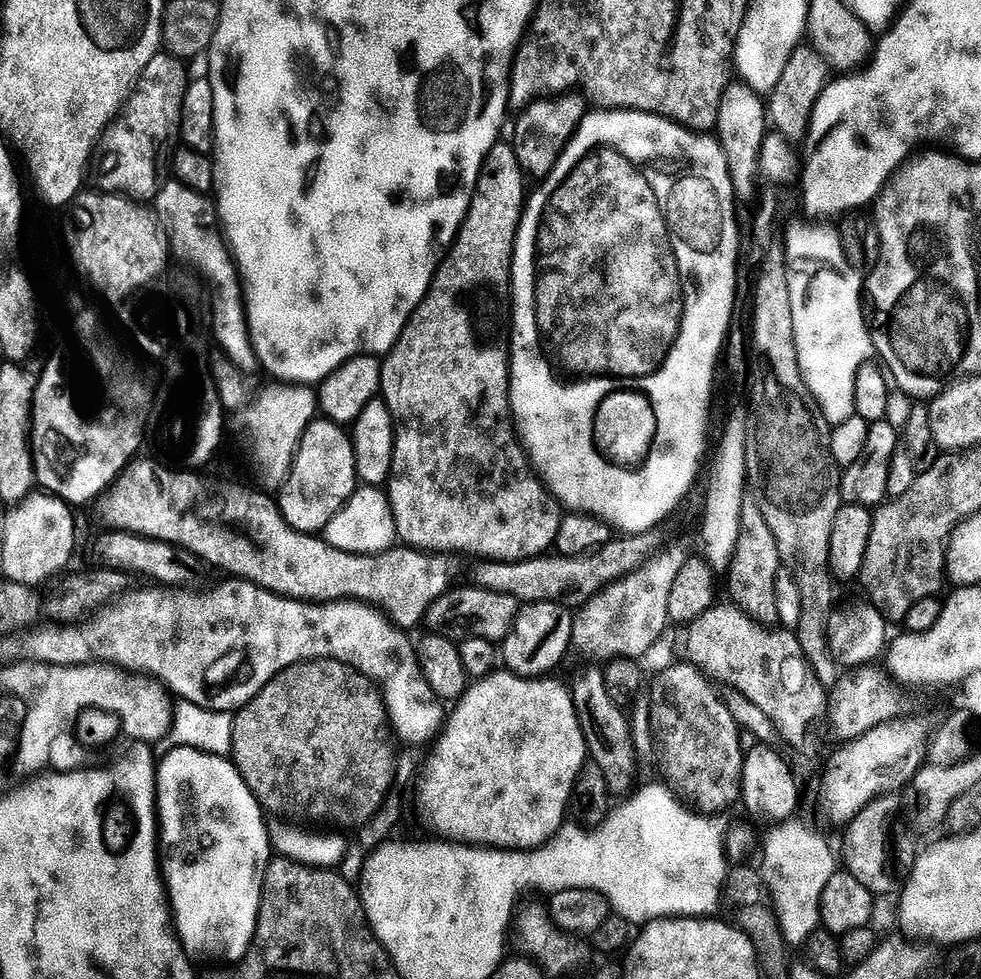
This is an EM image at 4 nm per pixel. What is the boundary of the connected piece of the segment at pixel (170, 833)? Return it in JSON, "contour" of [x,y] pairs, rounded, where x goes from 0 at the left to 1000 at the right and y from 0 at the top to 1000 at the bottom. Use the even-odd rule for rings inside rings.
{"contour":[[[186,762],[176,763],[172,772],[162,777],[157,796],[161,810],[161,858],[165,863],[165,895],[173,916],[177,951],[189,969],[197,973],[205,972],[220,981],[248,983],[253,980],[263,960],[271,896],[279,878],[279,858],[273,855],[273,842],[269,839],[270,826],[235,775],[227,776],[215,767],[200,762],[188,762],[188,770]],[[171,801],[177,801],[179,805],[169,807]]]}

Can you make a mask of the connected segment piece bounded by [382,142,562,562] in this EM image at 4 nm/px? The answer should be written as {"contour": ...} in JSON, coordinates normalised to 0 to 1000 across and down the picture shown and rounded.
{"contour":[[[508,145],[502,150],[501,155],[497,156],[493,164],[493,175],[490,176],[487,189],[485,191],[484,198],[480,201],[477,209],[477,220],[472,222],[469,238],[465,241],[465,247],[461,250],[459,256],[456,258],[455,265],[450,269],[449,277],[444,280],[444,287],[440,289],[440,296],[432,304],[431,311],[424,316],[424,320],[420,322],[420,330],[417,334],[412,336],[412,342],[408,344],[407,351],[400,356],[398,363],[393,368],[393,383],[391,385],[391,395],[389,397],[389,404],[392,410],[398,414],[403,428],[406,430],[406,477],[402,482],[402,489],[399,491],[398,510],[400,513],[400,523],[404,527],[404,540],[406,547],[413,557],[422,559],[424,561],[435,562],[437,565],[448,566],[462,566],[461,564],[495,564],[499,568],[506,568],[507,573],[510,574],[523,574],[529,571],[541,571],[543,568],[550,568],[560,563],[559,560],[563,555],[567,556],[571,551],[571,536],[573,531],[565,531],[565,527],[559,527],[555,525],[555,521],[550,519],[548,515],[548,509],[550,509],[550,503],[510,503],[510,456],[520,456],[524,450],[528,448],[527,442],[522,441],[522,413],[524,417],[524,409],[521,409],[518,403],[522,400],[522,392],[518,389],[518,379],[522,376],[522,351],[518,348],[518,322],[522,319],[522,260],[526,257],[526,240],[530,237],[530,224],[534,221],[534,203],[538,200],[538,188],[534,185],[536,183],[536,175],[534,170],[530,165],[530,156],[526,151],[522,152],[520,148],[514,147],[515,145]]]}

